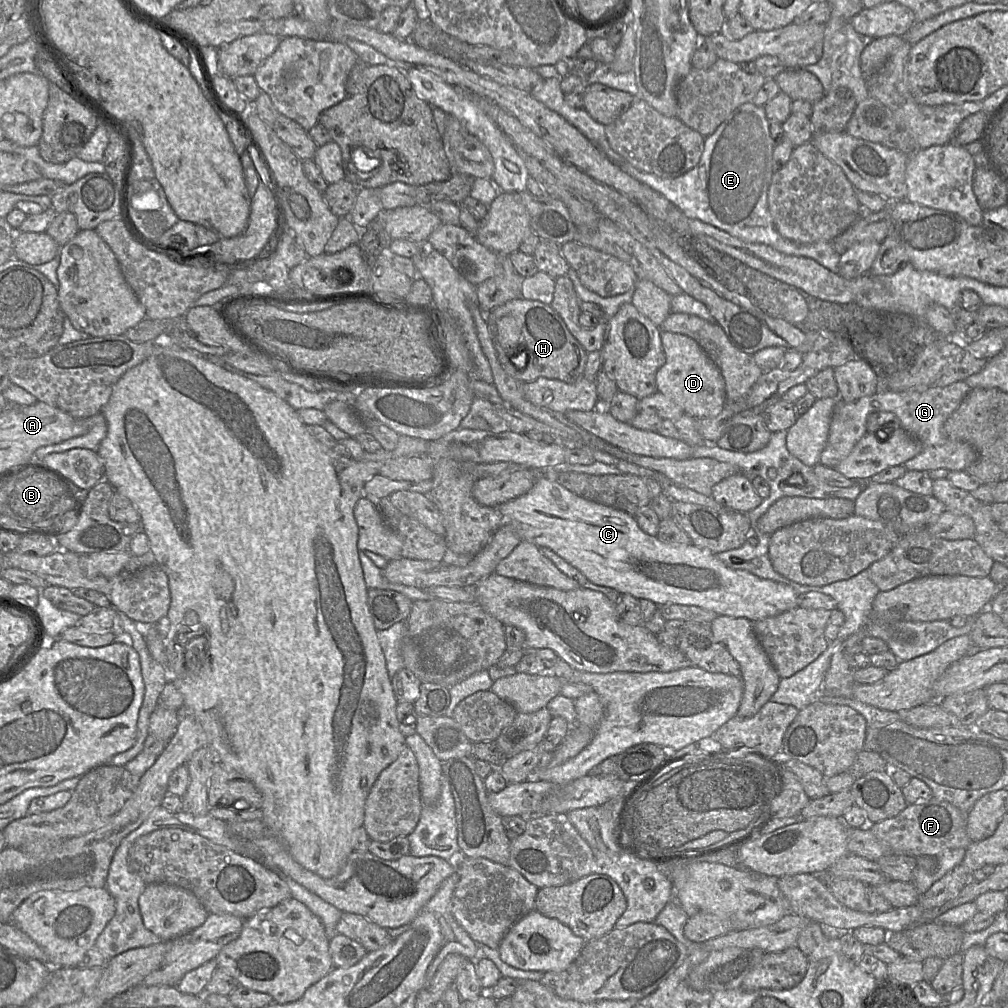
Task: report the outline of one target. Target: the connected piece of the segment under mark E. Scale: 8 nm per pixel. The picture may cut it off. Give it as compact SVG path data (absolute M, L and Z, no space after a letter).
M561 77L543 79L530 93L537 101L580 130L621 170L661 193L687 217L710 224L742 241L765 244L786 255L813 259L838 274L841 255L835 251L831 242L797 244L782 237L775 228L768 208L768 189L774 174L775 144L770 136L770 121L764 107L757 107L752 102L737 107L713 134L705 137L701 159L693 169L676 178L664 179L641 171L617 153L608 141L605 125L594 120L585 108L573 108L565 102L560 81Z

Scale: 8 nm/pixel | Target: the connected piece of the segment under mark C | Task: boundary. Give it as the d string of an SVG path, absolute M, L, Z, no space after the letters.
M542 475L524 494L497 506L520 540L553 550L591 582L662 604L693 605L751 622L798 607L792 587L731 569L707 549L669 544L645 533L625 511L576 495Z

